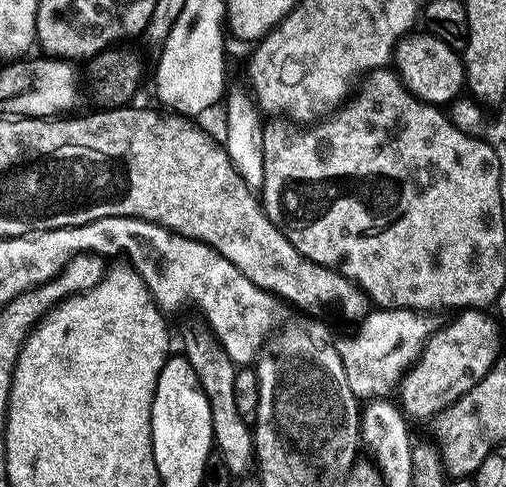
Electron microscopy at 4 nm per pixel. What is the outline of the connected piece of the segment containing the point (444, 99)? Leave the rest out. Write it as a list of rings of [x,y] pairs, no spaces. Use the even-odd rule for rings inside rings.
[[[425,31],[411,32],[398,42],[392,65],[406,90],[430,105],[449,106],[463,92],[466,84],[466,66],[462,63],[459,50],[448,47],[448,43],[440,43],[440,39]]]

